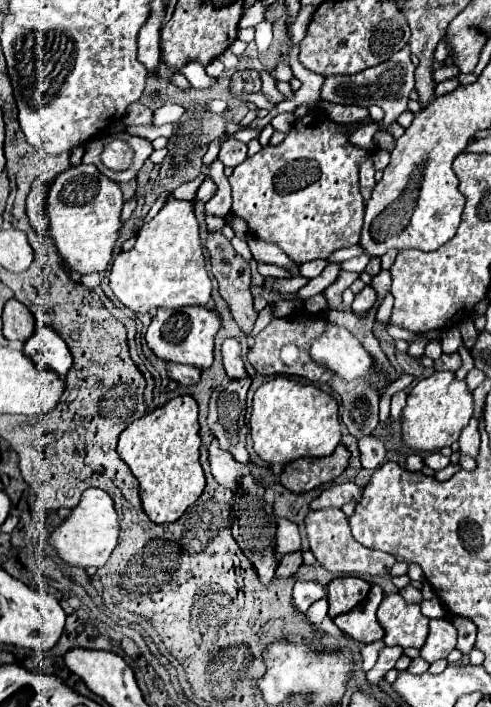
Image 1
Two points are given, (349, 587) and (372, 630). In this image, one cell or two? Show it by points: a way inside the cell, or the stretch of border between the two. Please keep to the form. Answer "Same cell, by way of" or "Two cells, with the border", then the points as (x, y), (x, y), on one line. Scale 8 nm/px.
Two cells, with the border (335, 620), (338, 615), (349, 613), (354, 607), (357, 607), (368, 595), (371, 584)

